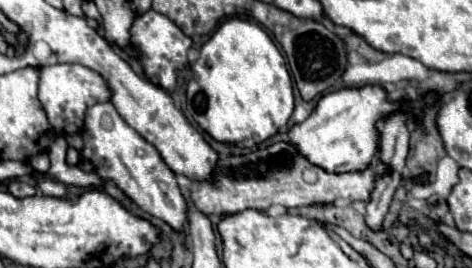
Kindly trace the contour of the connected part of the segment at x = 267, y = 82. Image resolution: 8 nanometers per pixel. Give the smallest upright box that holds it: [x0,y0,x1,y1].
[187,16,293,143]

